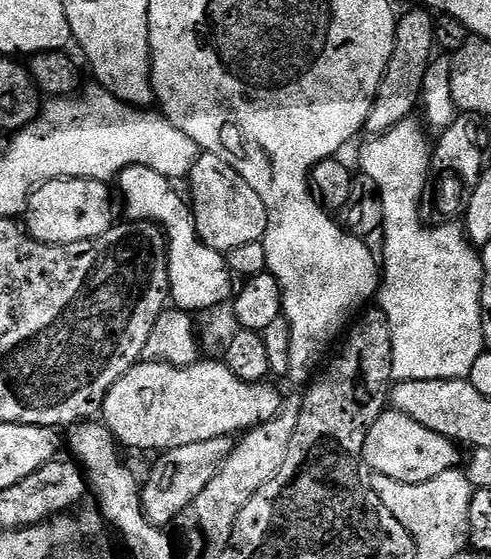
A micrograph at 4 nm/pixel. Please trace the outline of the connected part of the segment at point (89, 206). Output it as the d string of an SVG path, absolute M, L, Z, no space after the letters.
M64 177L61 181L44 182L28 198L26 212L22 217L26 232L35 241L47 245L95 241L114 224L112 197L108 194L108 188L103 181L88 181L84 177Z

